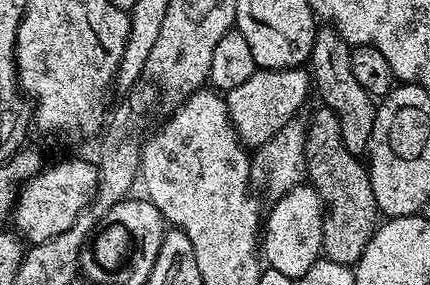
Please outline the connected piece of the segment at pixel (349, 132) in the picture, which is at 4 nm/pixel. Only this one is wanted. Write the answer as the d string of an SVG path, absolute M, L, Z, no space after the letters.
M319 27L314 33L308 68L317 95L318 92L322 95L321 103L331 108L340 122L344 146L356 154L365 153L372 138L376 100L368 94L368 90L364 90L364 86L360 86L360 82L356 82L352 74L352 45L335 28Z

